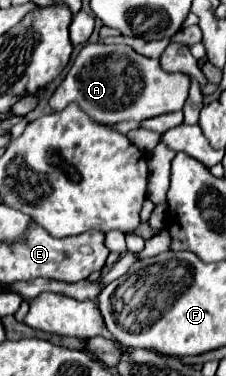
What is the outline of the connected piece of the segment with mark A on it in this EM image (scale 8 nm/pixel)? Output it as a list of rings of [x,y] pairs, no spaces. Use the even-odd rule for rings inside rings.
[[[87,44],[75,58],[71,70],[51,96],[49,104],[53,110],[63,110],[71,102],[77,102],[83,112],[101,124],[117,124],[123,120],[143,122],[147,118],[181,110],[187,100],[187,92],[189,76],[181,72],[165,72],[159,66],[159,60],[145,58],[125,44]],[[111,56],[115,58],[115,64],[111,64]],[[121,60],[127,60],[127,64],[123,66]]]

